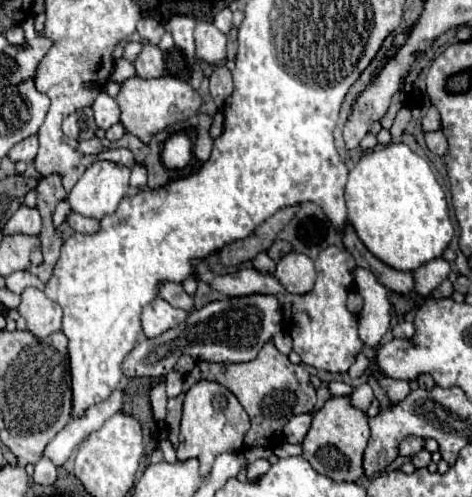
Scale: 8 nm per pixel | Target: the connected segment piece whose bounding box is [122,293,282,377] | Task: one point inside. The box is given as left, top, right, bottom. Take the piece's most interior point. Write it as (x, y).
(231, 331)

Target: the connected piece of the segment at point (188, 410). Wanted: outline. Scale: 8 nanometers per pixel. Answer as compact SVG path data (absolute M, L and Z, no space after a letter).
M198 381L186 391L184 413L180 423L180 445L178 459L196 457L200 461L200 471L206 477L220 453L238 453L244 447L244 435L250 429L250 419L244 407L238 403L232 391L214 381Z

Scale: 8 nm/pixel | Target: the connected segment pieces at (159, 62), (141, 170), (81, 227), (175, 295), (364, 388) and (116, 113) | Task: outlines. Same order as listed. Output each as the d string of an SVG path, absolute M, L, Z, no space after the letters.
M146 43L140 51L140 55L134 61L136 75L142 79L152 79L152 77L162 77L164 73L164 53L156 47Z
M136 165L134 169L132 169L132 177L130 177L130 185L132 187L146 187L146 183L148 183L148 173L146 173L146 167L144 165Z
M70 213L68 215L68 223L70 223L70 227L74 229L74 231L78 231L78 233L96 233L96 231L100 231L100 221L96 221L96 219L90 219L90 217L84 217L84 215L80 215L80 213Z
M162 281L158 285L158 293L162 299L166 299L172 307L182 307L184 311L190 311L194 307L192 297L182 289L180 283L172 283L172 281Z
M366 383L366 385L360 385L358 389L354 389L354 393L350 395L350 405L356 407L356 409L360 409L360 411L368 411L372 399L374 399L372 387Z
M104 91L98 93L98 97L92 103L92 109L94 109L96 125L100 129L104 129L104 131L120 121L120 107L118 107L118 103L110 95L106 95Z

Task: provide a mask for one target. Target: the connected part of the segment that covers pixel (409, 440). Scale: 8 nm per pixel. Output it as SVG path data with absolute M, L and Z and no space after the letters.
M406 437L400 443L400 455L406 455L406 457L412 457L422 449L424 449L424 439L422 437Z

